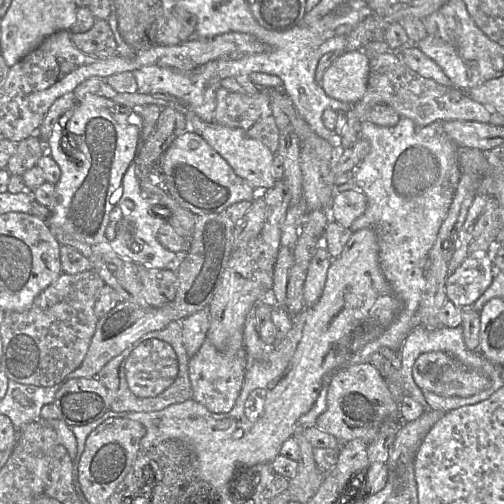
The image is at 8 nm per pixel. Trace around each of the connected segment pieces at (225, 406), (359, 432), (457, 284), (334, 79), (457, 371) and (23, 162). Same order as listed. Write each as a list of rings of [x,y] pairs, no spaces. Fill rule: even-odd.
[[[206,338],[198,352],[188,361],[191,398],[212,413],[229,412],[233,408],[243,385],[247,365],[248,358],[245,349],[241,349],[235,355],[226,355],[219,352]]]
[[[348,363],[333,374],[327,384],[327,407],[317,418],[316,426],[334,436],[341,444],[354,439],[370,443],[378,434],[380,425],[386,417],[399,417],[400,404],[393,397],[387,382],[370,363]]]
[[[491,250],[472,254],[447,276],[447,299],[458,307],[471,307],[491,285],[495,270]]]
[[[362,51],[344,53],[327,67],[319,86],[329,97],[355,104],[365,94],[369,64],[370,59]]]
[[[440,351],[420,354],[412,366],[412,377],[422,391],[440,396],[468,397],[490,384],[482,371],[466,367]]]
[[[31,135],[17,143],[17,149],[8,162],[11,175],[23,176],[37,166],[38,160],[47,153],[44,141],[38,135]]]

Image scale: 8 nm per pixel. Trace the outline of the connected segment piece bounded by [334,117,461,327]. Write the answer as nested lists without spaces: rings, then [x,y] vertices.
[[[400,117],[394,127],[383,127],[369,120],[361,121],[360,136],[368,140],[369,151],[352,170],[352,181],[334,185],[335,193],[358,189],[365,194],[366,209],[349,230],[354,233],[370,228],[375,232],[382,272],[411,312],[413,327],[426,283],[430,251],[461,176],[458,166],[461,149],[445,133],[442,122],[417,126],[411,119]]]

